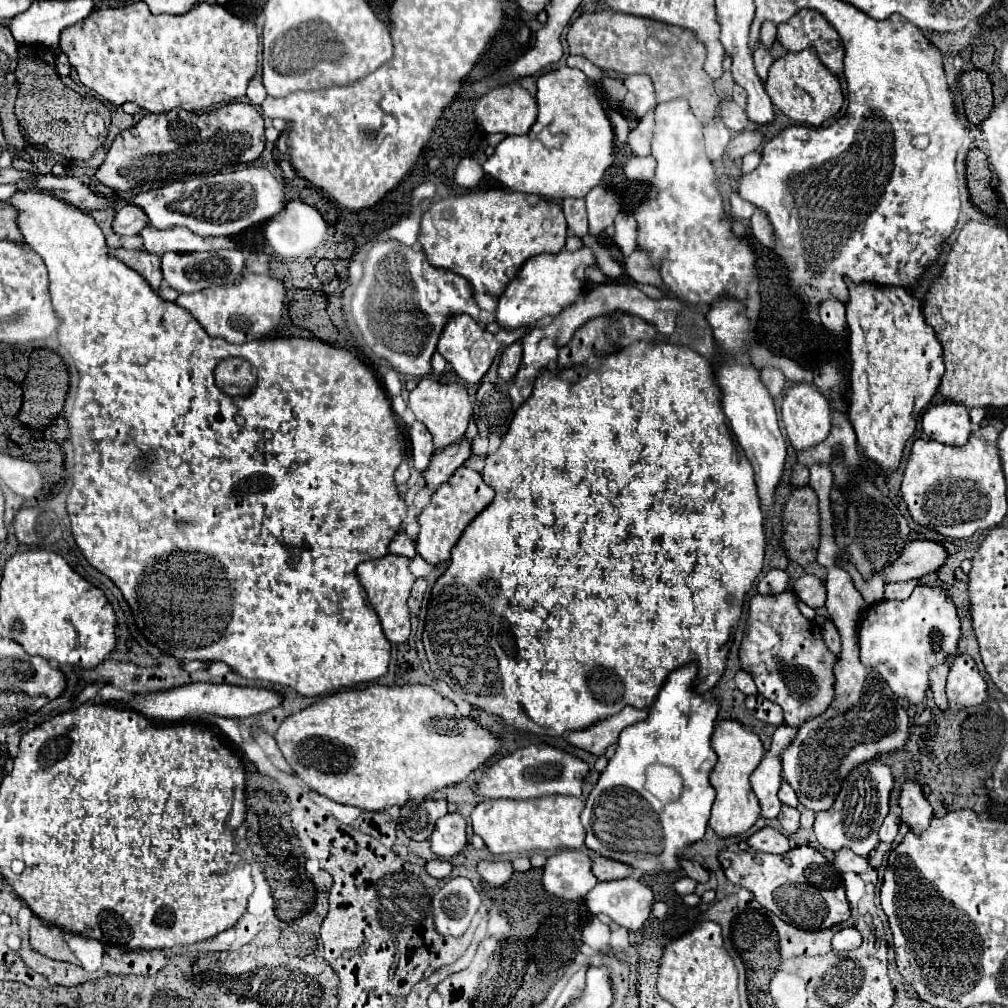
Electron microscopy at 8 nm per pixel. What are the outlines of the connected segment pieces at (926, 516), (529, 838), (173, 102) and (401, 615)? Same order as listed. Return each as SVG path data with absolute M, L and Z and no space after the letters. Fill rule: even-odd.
M985 425L969 435L965 447L951 447L933 439L917 439L911 445L907 469L901 483L901 493L913 521L955 539L957 535L965 535L967 539L969 531L985 531L985 523L981 523L981 519L953 519L953 515L961 515L961 511L957 511L957 495L953 495L953 491L961 491L961 483L965 483L965 487L977 487L977 491L989 499L989 515L993 515L993 523L1001 525L1007 515L1007 499L997 437L997 429ZM945 495L949 495L949 507L945 507Z
M547 795L541 799L491 799L475 805L471 813L473 831L485 841L493 855L529 853L549 849L579 849L585 841L585 829L579 821L583 801L569 795Z
M137 1L117 9L93 9L89 19L61 31L61 51L69 57L79 81L113 105L133 101L149 113L177 107L201 111L245 97L247 81L257 69L257 31L251 21L231 15L217 3L197 3L185 15L153 15L145 1Z
M385 555L381 559L363 561L357 567L357 575L361 585L365 587L371 605L375 607L379 621L383 625L383 633L391 643L405 643L411 631L411 619L409 619L409 607L407 599L415 581L415 575L409 571L409 559L401 555Z

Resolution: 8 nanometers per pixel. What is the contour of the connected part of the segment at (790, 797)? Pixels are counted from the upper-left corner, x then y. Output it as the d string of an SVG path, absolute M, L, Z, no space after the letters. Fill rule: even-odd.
M781 783L781 789L779 789L779 801L781 803L785 803L785 805L789 805L789 807L797 807L797 795L795 795L795 791L789 787L789 783Z

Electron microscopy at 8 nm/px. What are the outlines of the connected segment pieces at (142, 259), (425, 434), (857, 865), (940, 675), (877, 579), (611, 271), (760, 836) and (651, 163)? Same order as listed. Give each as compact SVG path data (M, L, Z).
M109 249L109 255L117 257L127 267L143 275L143 279L151 285L151 289L159 291L163 283L163 275L161 275L161 259L157 255L147 251L127 251L127 249Z
M419 421L411 425L411 443L413 443L413 465L417 471L425 471L435 447L433 447L433 439L427 427Z
M841 849L835 853L835 861L833 861L837 871L853 871L853 873L863 873L867 871L867 859L855 855L851 849Z
M937 665L933 667L933 671L929 671L929 683L931 683L931 691L935 695L935 703L941 709L947 709L947 695L945 695L945 681L947 681L947 673L949 673L949 665Z
M837 559L836 564L843 569L847 569L847 572L853 579L856 589L862 594L864 600L868 605L874 605L884 598L884 580L880 575L875 575L870 580L864 580L861 574L856 570L856 568L848 562L843 562Z
M590 235L582 238L582 241L585 246L593 249L597 257L598 266L605 275L611 277L612 279L619 279L617 277L621 277L623 275L623 268L611 258L607 248L604 245L600 244Z
M765 827L765 829L757 831L755 835L751 835L747 839L747 843L751 845L751 849L763 851L763 853L777 853L777 855L783 855L791 849L789 837L785 837L783 833L779 833L773 827Z
M651 155L647 157L631 157L623 165L623 173L627 175L627 179L633 179L633 181L651 181L655 168L655 159Z

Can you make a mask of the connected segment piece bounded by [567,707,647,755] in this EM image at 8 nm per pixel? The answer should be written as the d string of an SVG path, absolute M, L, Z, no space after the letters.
M625 707L621 713L607 717L603 721L595 723L589 729L571 731L567 735L567 743L577 747L577 749L583 749L591 755L601 755L601 753L605 753L605 749L611 743L615 743L619 739L619 733L625 727L629 727L637 721L643 721L645 717L647 717L647 711L641 711L641 709L635 709L635 707Z

